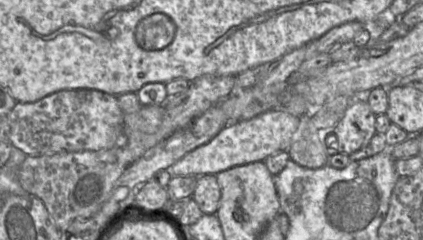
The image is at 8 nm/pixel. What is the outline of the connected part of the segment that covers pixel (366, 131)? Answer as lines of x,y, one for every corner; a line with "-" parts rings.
364,97
355,98
325,139
328,156
350,155
364,148
377,133
376,116

